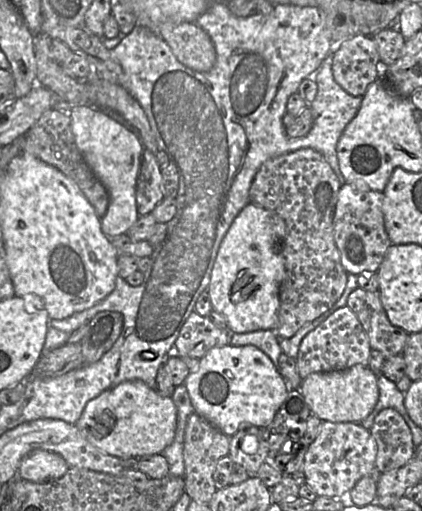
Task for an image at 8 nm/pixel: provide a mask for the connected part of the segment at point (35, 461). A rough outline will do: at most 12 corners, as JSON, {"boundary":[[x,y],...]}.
{"boundary":[[35,449],[20,462],[18,476],[43,483],[69,469],[61,455]]}

